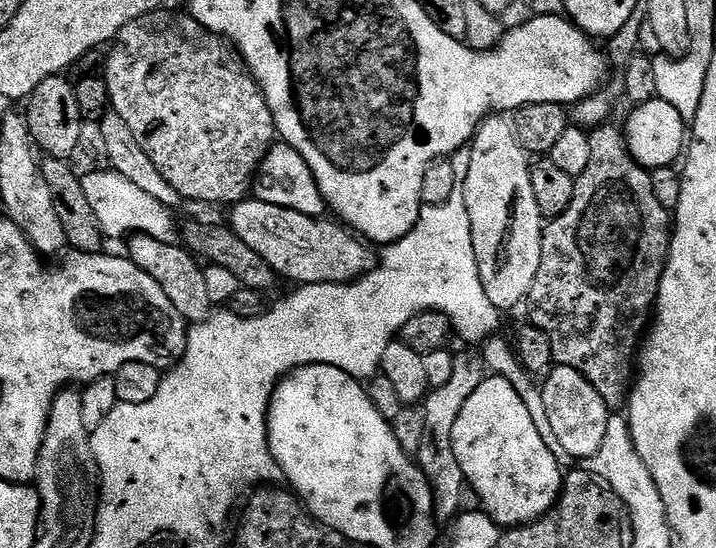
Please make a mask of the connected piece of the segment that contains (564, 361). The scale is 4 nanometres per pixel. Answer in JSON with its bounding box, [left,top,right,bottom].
[526,122,673,410]

